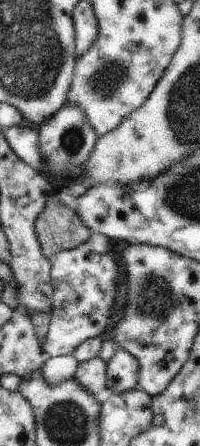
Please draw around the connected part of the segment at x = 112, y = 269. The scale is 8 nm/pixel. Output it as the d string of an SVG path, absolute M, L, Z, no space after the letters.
M85 247L66 250L49 259L51 261L51 282L53 296L51 320L45 342L42 344L44 356L72 356L77 347L87 339L98 338L107 333L110 309L116 301L118 291L118 263L109 251L94 253Z

